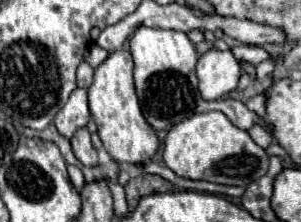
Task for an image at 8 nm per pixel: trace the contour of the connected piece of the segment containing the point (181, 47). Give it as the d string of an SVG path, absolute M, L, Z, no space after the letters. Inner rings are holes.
M139 27L131 41L131 55L135 61L135 89L139 97L139 105L143 111L145 121L155 129L171 129L183 119L189 119L195 113L205 111L221 111L225 113L233 125L239 125L239 129L249 129L257 115L249 111L241 101L235 99L217 99L217 101L205 101L197 87L197 53L193 43L183 31L169 31L169 29L151 29L151 27Z

